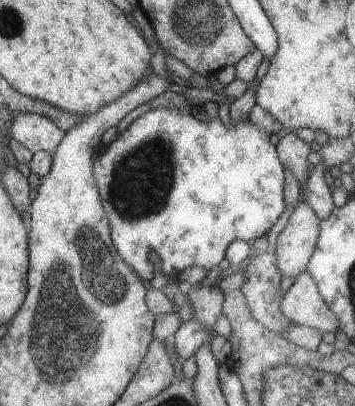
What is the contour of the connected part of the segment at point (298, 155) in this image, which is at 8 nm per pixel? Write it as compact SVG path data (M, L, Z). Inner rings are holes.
M291 130L291 133L281 138L276 150L284 169L291 170L298 181L308 179L312 168L308 160L310 145L297 136L296 130Z

